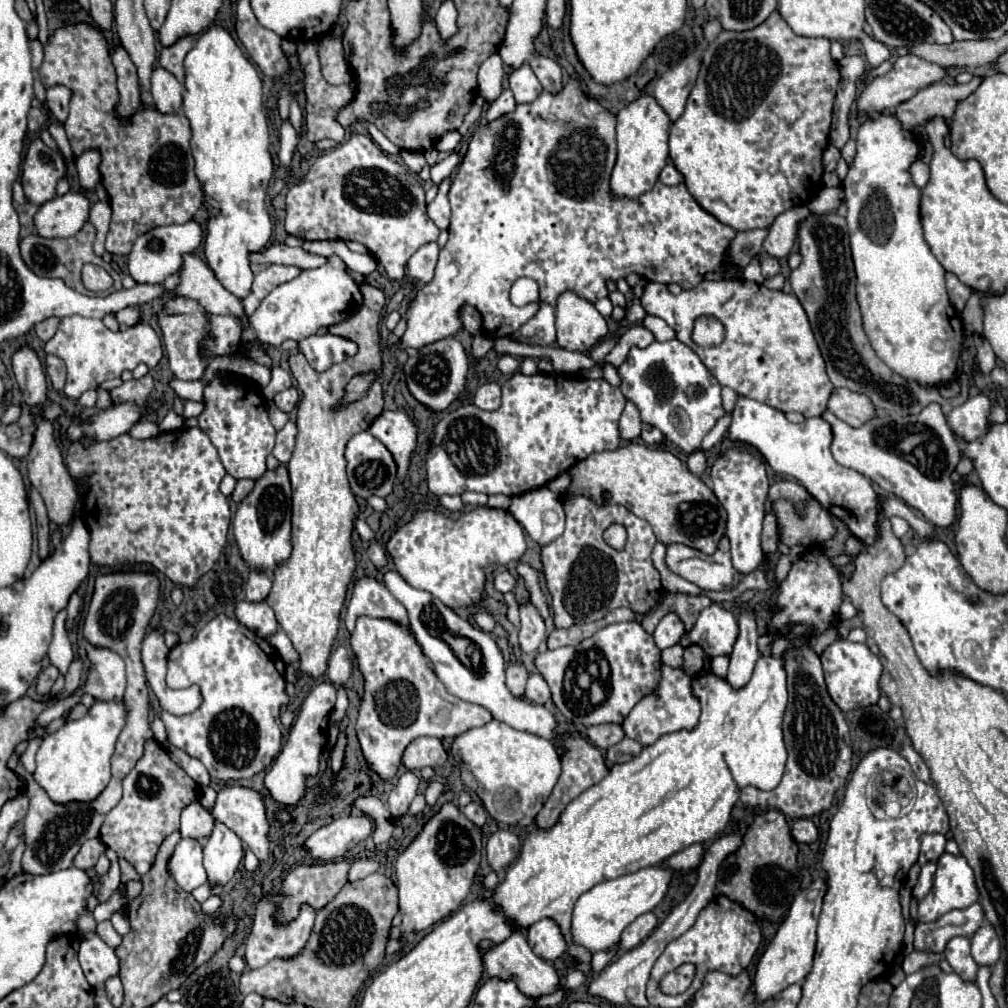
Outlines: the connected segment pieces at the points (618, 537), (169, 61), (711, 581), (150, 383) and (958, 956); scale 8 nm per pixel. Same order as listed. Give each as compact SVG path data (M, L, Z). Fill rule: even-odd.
M618 524L610 526L606 532L604 532L604 540L612 546L612 548L622 548L622 544L626 542L626 530Z
M186 36L186 38L178 40L174 46L162 48L162 54L160 54L160 66L164 70L168 70L170 74L174 74L180 84L184 84L184 74L186 74L184 58L192 50L192 46L194 46L194 38Z
M726 536L720 540L718 550L710 556L684 544L670 544L666 550L666 566L702 590L722 590L722 586L734 588L740 580L740 574L730 562Z
M148 374L148 376L140 378L140 380L128 380L128 382L124 382L122 386L110 390L110 396L112 396L114 404L120 404L120 402L146 404L152 388L154 388L154 380L152 380L152 376Z
M956 936L948 942L946 950L944 950L944 958L948 960L948 964L952 966L952 970L964 980L964 982L976 982L976 974L978 974L978 964L974 962L972 954L970 954L970 940Z

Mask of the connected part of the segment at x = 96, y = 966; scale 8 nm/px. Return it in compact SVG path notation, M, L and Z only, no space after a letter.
M82 934L78 958L86 980L96 990L102 990L108 978L118 976L120 958L116 956L114 948L102 942L96 934Z

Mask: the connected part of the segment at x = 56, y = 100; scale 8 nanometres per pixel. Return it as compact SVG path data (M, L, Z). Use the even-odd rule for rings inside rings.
M50 86L46 90L46 104L50 108L50 112L60 120L64 122L68 118L68 104L70 104L70 98L72 98L72 90L66 88L66 86Z

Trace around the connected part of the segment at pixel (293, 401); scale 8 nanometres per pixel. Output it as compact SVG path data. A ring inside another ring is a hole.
M288 388L288 390L278 392L278 394L274 396L274 404L276 404L282 412L290 414L290 412L296 408L296 404L298 404L298 392L296 392L296 388Z

